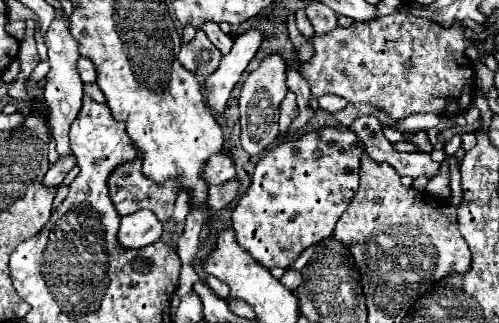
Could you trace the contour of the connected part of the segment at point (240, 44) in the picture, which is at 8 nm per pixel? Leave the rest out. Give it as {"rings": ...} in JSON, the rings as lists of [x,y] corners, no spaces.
{"rings":[[[250,29],[234,39],[234,45],[228,55],[222,57],[220,67],[206,79],[206,103],[210,109],[222,113],[226,101],[230,99],[230,93],[234,85],[240,81],[242,71],[258,51],[262,41],[262,33],[256,29]]]}

